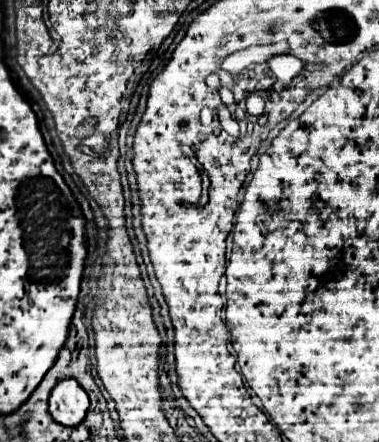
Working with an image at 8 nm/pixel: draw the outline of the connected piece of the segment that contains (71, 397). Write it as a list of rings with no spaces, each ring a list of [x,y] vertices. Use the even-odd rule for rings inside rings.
[[[73,380],[59,382],[49,398],[49,412],[55,422],[63,426],[77,426],[85,420],[89,410],[87,392]]]

